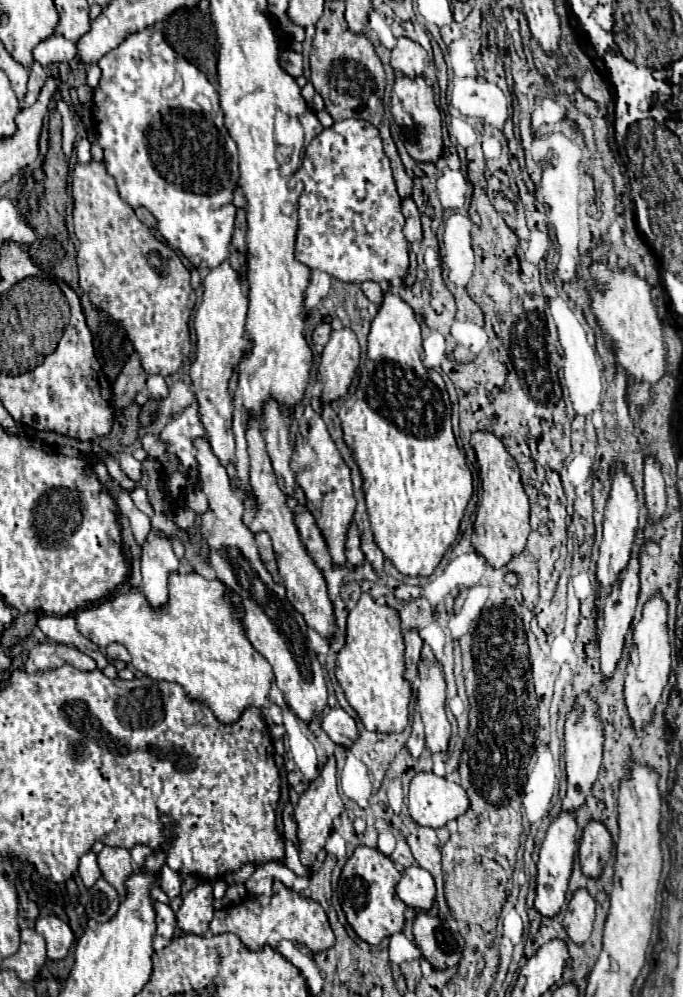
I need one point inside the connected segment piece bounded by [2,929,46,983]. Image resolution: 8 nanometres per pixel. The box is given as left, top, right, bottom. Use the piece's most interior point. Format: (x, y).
(27, 961)

